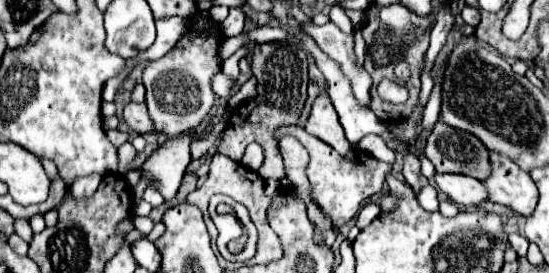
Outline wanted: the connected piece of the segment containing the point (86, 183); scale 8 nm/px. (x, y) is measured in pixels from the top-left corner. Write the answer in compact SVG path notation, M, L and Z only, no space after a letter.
M91 174L91 176L85 176L85 178L77 178L77 180L73 182L73 186L69 188L69 192L71 192L75 198L79 198L79 200L89 198L89 196L95 194L97 186L101 184L101 180L103 180L103 176L99 176L99 174Z

